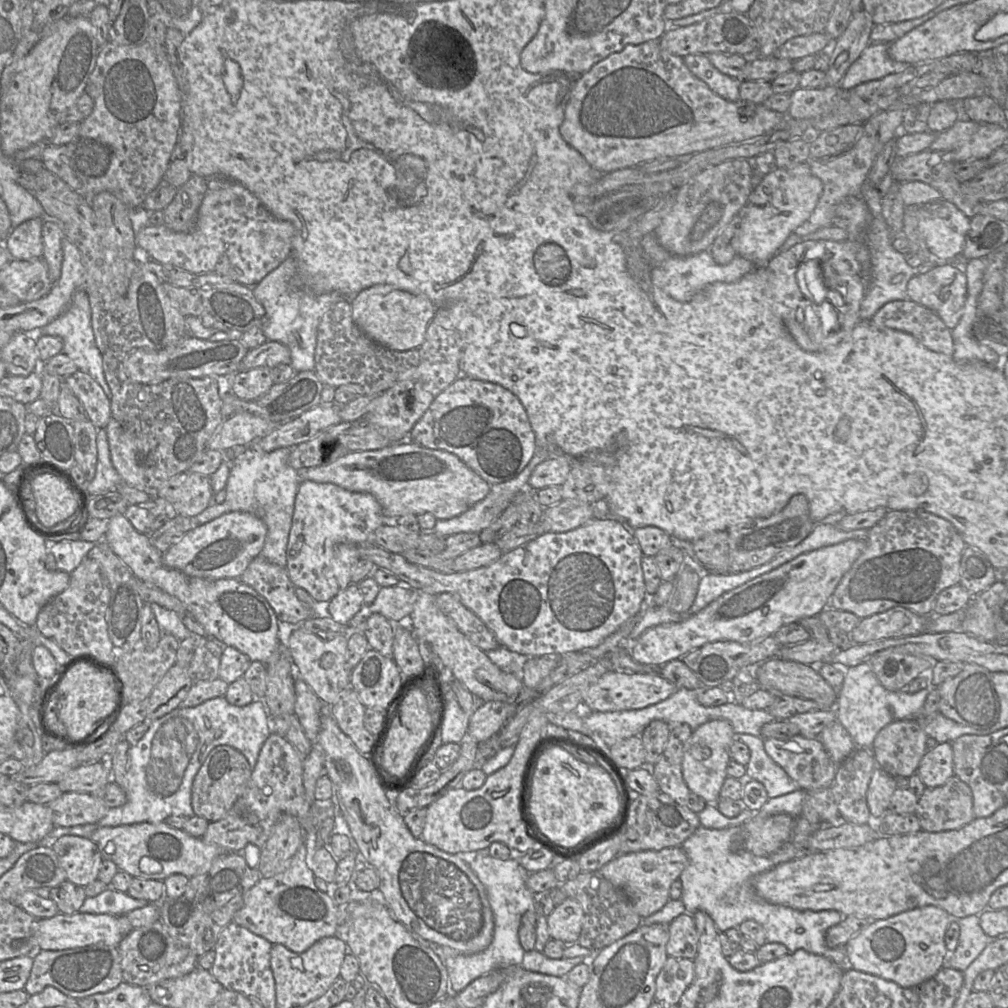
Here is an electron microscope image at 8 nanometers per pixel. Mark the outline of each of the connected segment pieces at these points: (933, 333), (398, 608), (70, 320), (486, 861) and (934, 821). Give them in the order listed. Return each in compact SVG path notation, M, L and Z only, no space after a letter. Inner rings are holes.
M912 300L888 302L870 320L876 327L909 333L927 349L953 357L951 330L935 312Z
M406 583L397 586L381 587L370 605L363 605L360 611L349 622L350 631L360 630L367 619L374 613L379 613L392 622L406 622L414 608L415 591Z
M83 289L77 290L69 307L59 317L41 328L42 335L56 336L63 340L62 353L67 355L76 364L78 371L88 374L103 389L110 400L112 394L105 380L102 356L96 346L91 322L91 307L87 294Z
M487 849L477 850L477 853L478 855L469 864L469 867L483 884L493 913L494 933L490 945L479 953L462 954L450 947L439 945L412 933L421 945L429 947L446 966L449 975L450 993L453 994L457 994L473 980L492 971L511 971L521 965L525 950L519 942L518 930L522 924L521 919L524 913L529 909L535 909L536 896L538 896L527 888L526 880L530 873L524 870L518 858L497 859L490 856Z
M953 775L941 786L925 787L914 814L919 819L921 829L927 832L961 828L975 818L972 790Z

